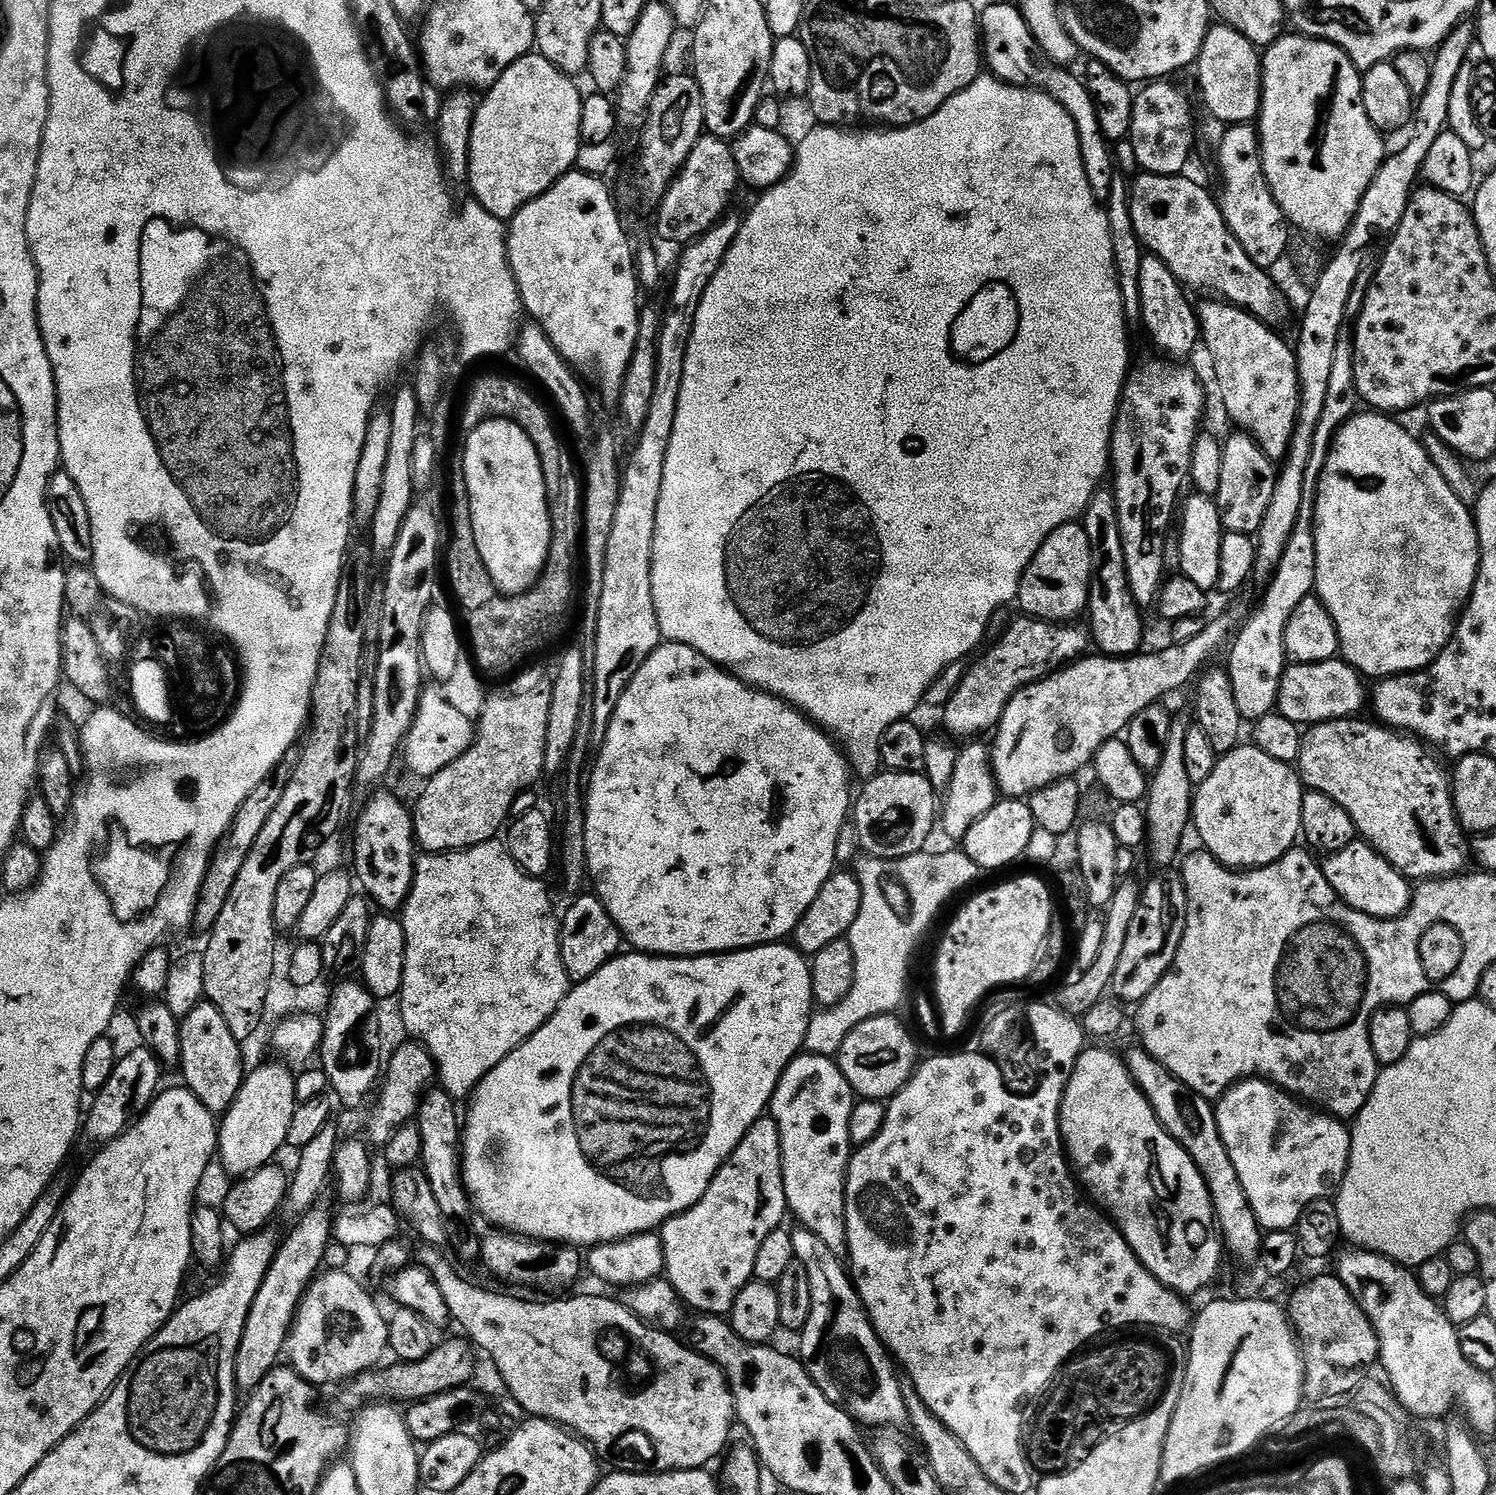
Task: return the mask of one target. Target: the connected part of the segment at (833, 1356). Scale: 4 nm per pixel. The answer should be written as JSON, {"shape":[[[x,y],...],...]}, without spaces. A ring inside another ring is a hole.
{"shape":[[[797,1227],[792,1232],[794,1242],[794,1254],[796,1259],[806,1266],[806,1274],[810,1274],[810,1322],[806,1322],[804,1331],[800,1335],[800,1354],[798,1359],[808,1369],[810,1378],[822,1390],[822,1394],[829,1399],[830,1403],[836,1404],[837,1408],[843,1408],[845,1412],[861,1425],[869,1424],[872,1430],[896,1430],[899,1424],[908,1424],[908,1411],[906,1402],[902,1398],[900,1389],[902,1380],[894,1365],[884,1343],[872,1328],[872,1322],[868,1318],[868,1311],[860,1301],[860,1295],[856,1293],[855,1283],[849,1269],[810,1230]]]}

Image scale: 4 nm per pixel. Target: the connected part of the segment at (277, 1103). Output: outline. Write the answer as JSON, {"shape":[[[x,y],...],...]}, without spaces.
{"shape":[[[264,1062],[260,1068],[245,1075],[244,1085],[226,1113],[226,1119],[232,1124],[221,1123],[219,1125],[218,1156],[219,1159],[224,1159],[224,1168],[232,1175],[232,1178],[243,1178],[250,1172],[256,1172],[259,1168],[271,1165],[275,1161],[279,1148],[288,1143],[290,1122],[294,1118],[294,1110],[298,1103],[296,1099],[297,1077],[291,1067],[280,1062],[275,1063]]]}

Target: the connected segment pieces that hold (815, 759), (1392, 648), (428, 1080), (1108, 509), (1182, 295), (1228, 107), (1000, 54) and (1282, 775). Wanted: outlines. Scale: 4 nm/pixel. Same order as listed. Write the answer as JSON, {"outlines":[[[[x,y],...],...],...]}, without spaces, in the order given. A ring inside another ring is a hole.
{"outlines":[[[[671,642],[661,643],[660,647],[655,648],[650,654],[650,658],[638,670],[638,674],[628,684],[628,689],[622,694],[618,706],[612,715],[612,721],[608,727],[608,733],[604,743],[599,745],[598,752],[600,757],[596,760],[596,769],[592,772],[592,781],[586,784],[586,807],[584,817],[586,818],[586,858],[588,859],[588,876],[590,884],[594,887],[595,895],[599,896],[600,901],[606,906],[610,918],[618,926],[621,937],[633,944],[635,951],[640,954],[651,954],[653,956],[666,956],[669,958],[691,958],[694,956],[711,956],[713,954],[723,954],[734,952],[741,948],[757,948],[760,944],[775,944],[791,937],[795,933],[800,919],[810,910],[810,902],[818,898],[818,890],[822,890],[824,883],[831,878],[832,873],[837,871],[838,861],[836,859],[836,847],[840,841],[842,833],[845,831],[844,823],[849,823],[850,809],[854,804],[854,788],[852,792],[853,773],[850,771],[847,755],[842,751],[839,743],[829,736],[823,728],[812,723],[803,712],[800,712],[792,705],[781,700],[779,696],[771,696],[753,685],[743,684],[737,676],[719,668],[717,664],[711,664],[698,650],[694,650],[685,644],[674,644]],[[708,852],[780,852],[780,900],[776,900],[776,872],[700,872],[700,864],[696,860],[704,860]]],[[[1364,410],[1359,414],[1353,414],[1335,434],[1335,439],[1332,441],[1331,448],[1326,458],[1325,466],[1321,471],[1320,485],[1317,488],[1316,498],[1316,512],[1315,512],[1315,535],[1316,535],[1316,552],[1317,552],[1317,574],[1316,587],[1314,589],[1315,595],[1326,606],[1326,610],[1330,614],[1330,618],[1336,627],[1336,633],[1340,639],[1339,655],[1342,657],[1344,663],[1349,664],[1352,668],[1360,673],[1361,677],[1369,678],[1368,676],[1376,676],[1375,678],[1387,678],[1389,676],[1406,676],[1409,672],[1419,672],[1421,668],[1427,668],[1432,664],[1437,656],[1439,656],[1442,649],[1452,640],[1452,633],[1455,632],[1458,623],[1458,617],[1462,609],[1467,605],[1469,598],[1472,596],[1472,591],[1476,585],[1476,575],[1480,569],[1480,539],[1478,538],[1478,530],[1476,529],[1476,521],[1473,513],[1466,505],[1459,500],[1457,494],[1454,494],[1446,479],[1443,478],[1439,472],[1438,466],[1429,458],[1427,450],[1421,444],[1421,441],[1416,436],[1412,437],[1406,429],[1400,424],[1395,424],[1393,417],[1388,414],[1381,414],[1375,410]]],[[[419,1042],[407,1043],[398,1045],[393,1052],[391,1049],[386,1060],[386,1071],[383,1073],[382,1083],[378,1088],[380,1113],[368,1124],[368,1132],[377,1146],[388,1144],[390,1138],[394,1138],[396,1131],[417,1115],[421,1100],[433,1087],[438,1076],[436,1064],[432,1061],[432,1055],[428,1053],[428,1049]]],[[[1098,490],[1092,495],[1088,503],[1082,523],[1086,530],[1086,538],[1090,538],[1092,551],[1092,585],[1088,591],[1088,607],[1086,609],[1087,623],[1090,625],[1090,636],[1097,644],[1099,651],[1106,656],[1135,656],[1141,651],[1140,643],[1144,640],[1144,620],[1140,617],[1141,605],[1137,604],[1128,588],[1128,575],[1126,574],[1126,554],[1122,550],[1122,530],[1118,522],[1118,506],[1116,505],[1115,491]]],[[[1146,254],[1138,266],[1138,294],[1140,295],[1140,319],[1142,328],[1148,331],[1156,343],[1157,353],[1176,362],[1184,362],[1201,343],[1200,317],[1197,309],[1188,301],[1189,293],[1168,268],[1162,258]],[[1188,295],[1188,296],[1187,296]]],[[[1213,26],[1200,51],[1200,92],[1209,108],[1211,119],[1220,120],[1225,126],[1252,124],[1260,115],[1264,74],[1262,56],[1255,44],[1238,30],[1227,26]]],[[[1015,3],[1013,4],[988,4],[985,8],[981,7],[978,12],[978,19],[980,22],[980,34],[982,37],[982,60],[983,63],[986,65],[987,71],[991,73],[993,77],[997,80],[1001,80],[1003,84],[1013,84],[1016,88],[1034,88],[1038,92],[1046,92],[1049,96],[1055,98],[1055,100],[1063,106],[1064,109],[1070,114],[1072,120],[1075,123],[1075,128],[1077,134],[1079,134],[1079,148],[1080,153],[1082,154],[1083,158],[1083,166],[1086,170],[1087,181],[1090,182],[1091,186],[1091,194],[1094,195],[1096,201],[1100,202],[1101,204],[1111,203],[1111,204],[1119,204],[1121,203],[1121,196],[1116,194],[1112,195],[1112,186],[1114,184],[1114,162],[1112,160],[1112,156],[1110,154],[1111,145],[1109,141],[1106,140],[1105,135],[1102,134],[1101,126],[1098,125],[1098,118],[1097,118],[1097,111],[1094,110],[1093,99],[1090,98],[1089,90],[1085,86],[1083,79],[1076,73],[1076,75],[1072,74],[1072,70],[1062,67],[1054,63],[1054,61],[1049,58],[1048,55],[1044,53],[1042,50],[1042,46],[1038,42],[1038,38],[1035,34],[1032,33],[1032,25],[1026,22],[1026,18],[1024,17],[1024,13],[1020,11],[1019,7]]],[[[1241,743],[1232,752],[1221,755],[1210,778],[1206,778],[1206,782],[1195,789],[1192,797],[1194,832],[1200,835],[1200,840],[1204,843],[1201,845],[1227,868],[1265,868],[1280,860],[1291,848],[1297,847],[1302,836],[1300,823],[1305,791],[1300,773],[1293,765],[1278,762],[1278,758],[1270,758],[1270,754],[1262,754],[1262,750],[1251,743]]]]}

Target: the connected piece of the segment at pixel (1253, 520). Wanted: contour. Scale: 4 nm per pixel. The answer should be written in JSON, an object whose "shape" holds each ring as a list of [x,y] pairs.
{"shape":[[[1236,435],[1240,436],[1232,436],[1223,441],[1224,456],[1219,460],[1220,481],[1214,501],[1220,509],[1221,522],[1227,531],[1252,536],[1259,533],[1262,518],[1266,518],[1266,510],[1270,510],[1270,498],[1274,498],[1278,468],[1251,436]]]}

